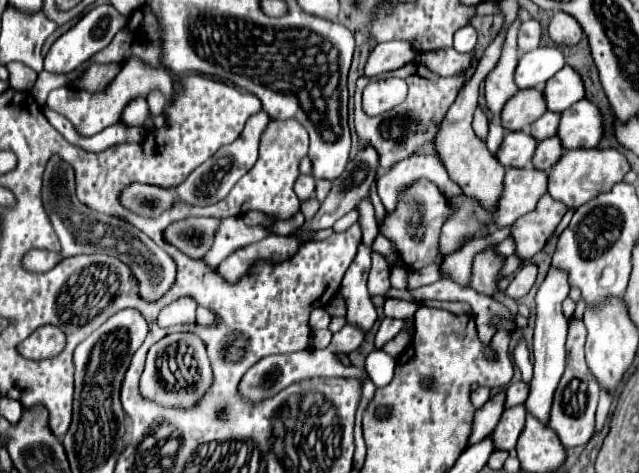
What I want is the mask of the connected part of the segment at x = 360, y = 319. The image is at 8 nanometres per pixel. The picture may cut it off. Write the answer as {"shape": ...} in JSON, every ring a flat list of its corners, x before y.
{"shape":[[360,244,358,254,350,264,350,268,346,270,340,286,340,294,344,296,348,306,348,314,346,314,348,324,356,324,358,328,364,328,364,332,368,332,376,322,376,308,366,288,366,280,370,272,370,254,372,250]]}

